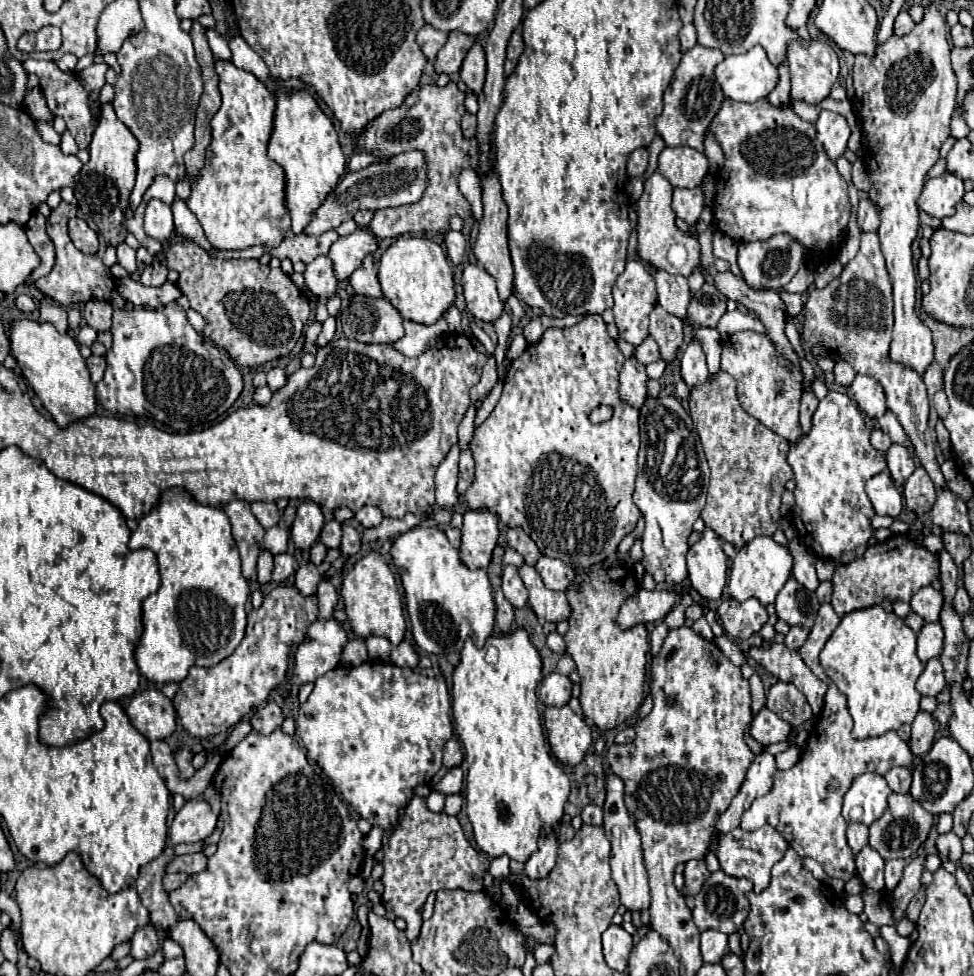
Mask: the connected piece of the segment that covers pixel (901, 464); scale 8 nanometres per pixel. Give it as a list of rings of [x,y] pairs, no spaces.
[[[893,443],[891,449],[887,451],[887,469],[889,469],[889,473],[891,473],[897,487],[903,487],[905,481],[909,479],[909,475],[915,469],[911,453],[913,453],[913,449],[901,447],[897,443]]]

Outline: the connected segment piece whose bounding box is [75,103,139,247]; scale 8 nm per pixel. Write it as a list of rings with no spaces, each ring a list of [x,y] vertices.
[[[103,105],[101,107],[101,117],[99,125],[93,133],[91,145],[89,145],[89,163],[83,165],[77,185],[75,185],[75,199],[79,203],[79,209],[89,215],[107,245],[117,247],[125,241],[127,229],[125,229],[125,211],[129,207],[129,195],[135,185],[135,153],[137,153],[137,139],[133,133],[117,119],[113,105]]]

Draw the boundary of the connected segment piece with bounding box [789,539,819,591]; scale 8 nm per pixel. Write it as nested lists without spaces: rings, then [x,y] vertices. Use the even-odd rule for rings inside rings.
[[[797,539],[789,541],[789,551],[795,559],[795,565],[793,565],[793,577],[809,591],[815,591],[817,585],[819,585],[819,579],[815,575],[815,561],[817,557],[813,557],[813,553],[809,553],[809,549],[801,547]]]

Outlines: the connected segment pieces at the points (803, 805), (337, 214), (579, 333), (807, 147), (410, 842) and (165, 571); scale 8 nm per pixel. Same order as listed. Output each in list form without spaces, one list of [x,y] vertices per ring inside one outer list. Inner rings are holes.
[[[833,681],[827,683],[829,689],[825,693],[825,707],[809,731],[809,739],[799,761],[789,771],[777,771],[773,775],[773,787],[769,793],[757,797],[741,815],[741,829],[755,831],[769,823],[779,833],[785,833],[785,839],[801,857],[815,859],[829,877],[849,881],[855,875],[855,859],[845,837],[847,821],[841,815],[843,795],[851,781],[861,773],[871,771],[885,775],[895,765],[911,767],[913,753],[895,731],[873,739],[855,739],[851,735],[853,717],[849,717],[845,695],[837,689],[837,685],[833,685]]]
[[[419,149],[405,151],[389,159],[381,159],[361,171],[347,171],[345,177],[339,181],[339,185],[327,195],[325,203],[315,211],[315,217],[305,227],[305,233],[321,235],[329,229],[337,229],[357,211],[365,211],[365,209],[379,211],[387,207],[417,203],[423,197],[425,189],[427,189],[427,165],[425,165],[425,153],[421,153]]]
[[[587,315],[583,317],[577,325],[573,327],[549,327],[541,341],[537,345],[529,345],[525,349],[525,353],[521,357],[517,357],[509,369],[507,369],[507,377],[505,377],[505,385],[503,385],[503,393],[501,399],[497,401],[495,409],[491,411],[491,415],[485,419],[483,425],[479,425],[475,429],[475,435],[469,443],[469,449],[473,451],[473,459],[475,459],[475,479],[471,483],[471,487],[465,491],[465,501],[469,503],[469,509],[477,511],[477,509],[487,509],[489,513],[497,515],[499,521],[509,527],[521,527],[525,529],[525,533],[529,533],[529,537],[537,543],[537,547],[541,549],[543,555],[547,557],[557,557],[565,563],[571,563],[573,567],[581,567],[581,557],[591,557],[591,563],[597,559],[601,561],[609,561],[615,557],[617,547],[621,543],[621,539],[631,533],[641,517],[641,511],[637,509],[637,505],[633,503],[633,489],[635,489],[635,477],[637,477],[637,453],[639,453],[639,411],[625,405],[619,399],[619,371],[621,365],[625,363],[625,355],[619,351],[615,339],[607,333],[607,325],[603,323],[601,315]],[[601,403],[607,403],[613,409],[613,417],[605,423],[593,425],[589,421],[589,411]]]
[[[725,99],[719,113],[711,121],[709,131],[715,133],[725,151],[725,167],[717,177],[717,195],[713,203],[717,229],[729,235],[735,243],[763,241],[783,233],[805,247],[809,259],[815,263],[837,259],[837,251],[847,237],[847,225],[851,217],[851,201],[847,193],[849,185],[837,171],[835,163],[829,161],[823,145],[815,139],[815,125],[799,119],[791,107],[773,107],[767,99],[759,99],[755,103],[737,103]]]
[[[413,797],[409,801],[401,825],[395,829],[389,839],[389,845],[383,851],[383,907],[407,921],[405,935],[410,942],[420,933],[423,923],[421,909],[429,893],[439,889],[483,891],[483,875],[489,869],[487,855],[477,853],[471,847],[471,843],[463,835],[457,817],[449,817],[445,813],[431,813],[425,807],[423,797]]]
[[[169,489],[161,495],[161,501],[159,505],[149,513],[145,515],[141,521],[139,521],[139,527],[137,531],[131,535],[129,539],[129,549],[137,551],[137,549],[151,549],[157,557],[157,563],[159,563],[159,575],[161,575],[161,587],[157,593],[149,595],[145,601],[143,601],[143,635],[135,647],[135,661],[137,661],[137,667],[141,671],[141,675],[145,675],[151,683],[157,683],[157,685],[165,685],[165,683],[181,683],[187,673],[189,673],[189,667],[195,665],[195,661],[199,661],[199,667],[213,667],[217,665],[219,661],[223,661],[225,657],[229,657],[235,647],[241,643],[243,635],[245,635],[245,603],[249,599],[249,585],[247,581],[243,579],[241,575],[241,563],[239,563],[239,553],[237,553],[237,547],[235,547],[235,541],[231,537],[231,525],[229,525],[229,519],[225,515],[223,509],[219,507],[207,507],[207,505],[199,505],[195,503],[183,489]]]

